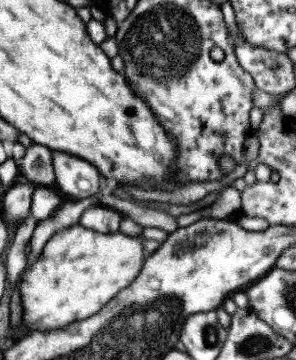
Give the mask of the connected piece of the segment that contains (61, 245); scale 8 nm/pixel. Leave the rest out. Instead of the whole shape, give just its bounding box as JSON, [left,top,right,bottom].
[18,223,145,330]

